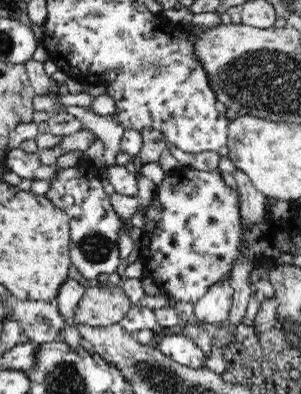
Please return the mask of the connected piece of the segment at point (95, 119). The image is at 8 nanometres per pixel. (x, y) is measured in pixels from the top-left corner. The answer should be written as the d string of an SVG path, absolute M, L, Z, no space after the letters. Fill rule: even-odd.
M72 105L60 108L58 111L65 111L77 117L84 124L84 128L91 130L92 134L102 140L105 146L104 157L105 167L114 165L114 155L120 150L120 141L123 137L124 125L114 119L113 114L101 115L96 112L86 111L84 107Z

